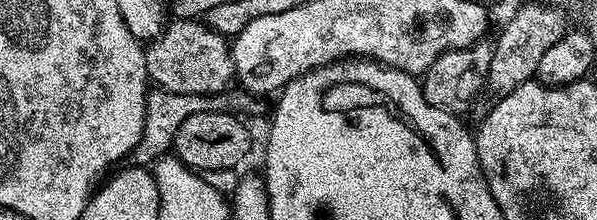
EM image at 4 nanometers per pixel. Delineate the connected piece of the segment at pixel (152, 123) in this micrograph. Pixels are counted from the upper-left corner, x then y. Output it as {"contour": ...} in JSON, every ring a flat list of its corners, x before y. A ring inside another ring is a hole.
{"contour":[[239,87,229,88,222,93,215,93,212,97,202,95,178,95,165,89,153,88,146,99,146,119,144,120,144,130,142,139,138,139,135,149,130,157,137,166,148,167,160,160,172,149,172,141,176,137,178,127,190,119,190,115,199,113,234,113,243,114,243,109,248,109,254,102,253,94,244,92]]}

